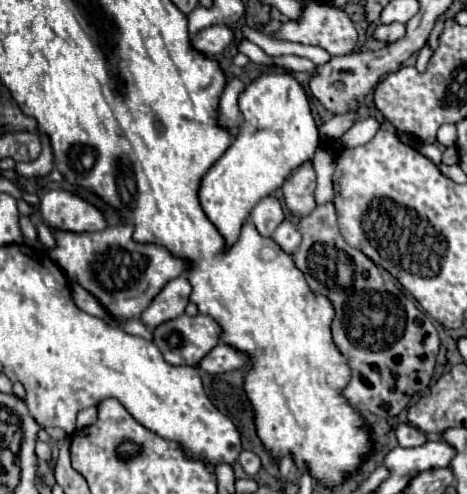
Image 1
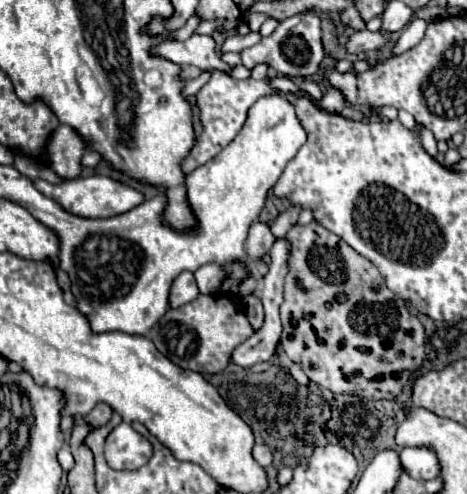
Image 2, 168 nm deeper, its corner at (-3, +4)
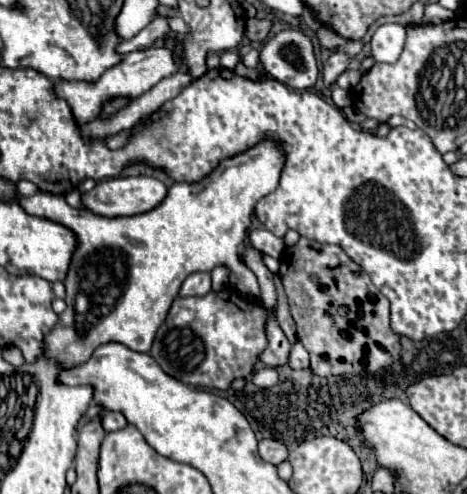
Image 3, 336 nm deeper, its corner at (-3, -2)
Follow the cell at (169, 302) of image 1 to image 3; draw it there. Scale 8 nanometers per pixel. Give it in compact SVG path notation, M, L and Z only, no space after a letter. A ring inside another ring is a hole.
M193 273L189 275L183 285L179 295L207 295L211 291L211 273Z

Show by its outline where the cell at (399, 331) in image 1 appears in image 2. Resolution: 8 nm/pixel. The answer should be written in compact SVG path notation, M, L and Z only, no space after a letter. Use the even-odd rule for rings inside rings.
M295 223L287 231L287 241L291 241L291 261L285 277L285 301L281 305L281 349L293 363L301 365L305 375L319 387L333 393L355 395L363 401L393 401L425 363L423 323L411 313L407 301L385 285L383 275L369 259L359 255L321 223Z

